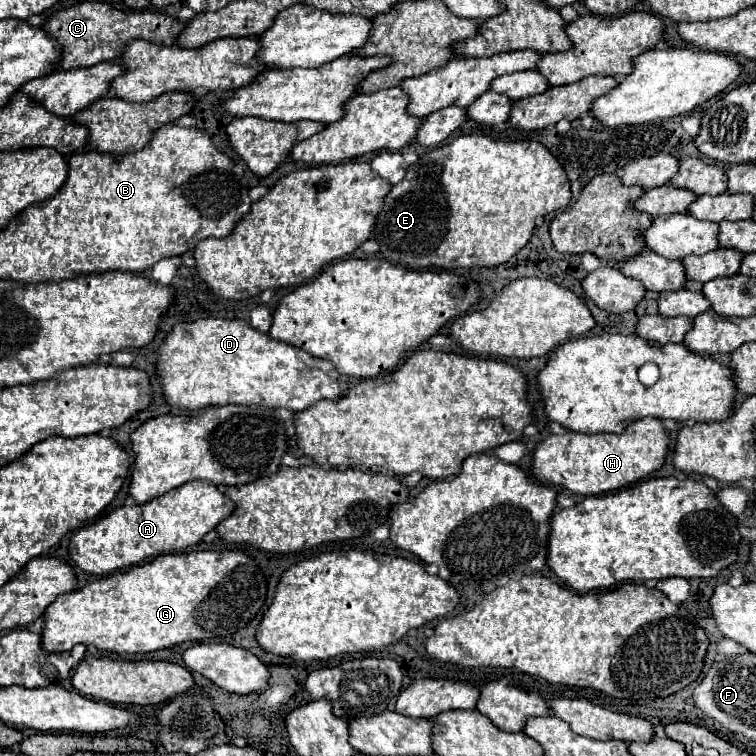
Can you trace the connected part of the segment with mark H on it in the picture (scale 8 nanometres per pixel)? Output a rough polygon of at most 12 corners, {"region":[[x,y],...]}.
{"region":[[659,418],[621,434],[551,434],[539,482],[595,496],[663,466]]}

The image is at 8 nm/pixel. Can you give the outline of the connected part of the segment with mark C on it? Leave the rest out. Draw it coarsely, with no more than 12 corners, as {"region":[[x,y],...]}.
{"region":[[81,2],[41,28],[59,40],[57,68],[121,56],[129,40],[175,44],[183,22]]}

